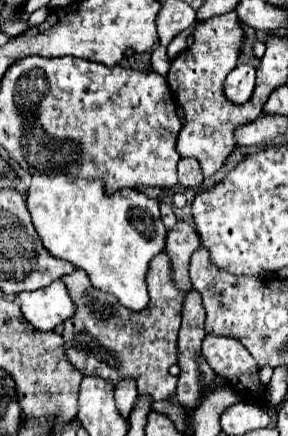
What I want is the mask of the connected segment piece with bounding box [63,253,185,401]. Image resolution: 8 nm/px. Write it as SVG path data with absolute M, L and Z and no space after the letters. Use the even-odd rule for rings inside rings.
M167 253L157 255L151 261L147 273L147 287L151 303L141 313L127 311L115 303L111 295L91 287L83 271L75 271L63 277L71 297L79 297L77 313L63 325L63 337L71 363L85 375L99 375L117 383L125 377L135 377L139 395L151 395L153 399L169 399L177 389L177 377L169 373L169 367L177 363L177 333L181 327L183 291L175 287L173 267ZM141 325L141 331L135 329Z

